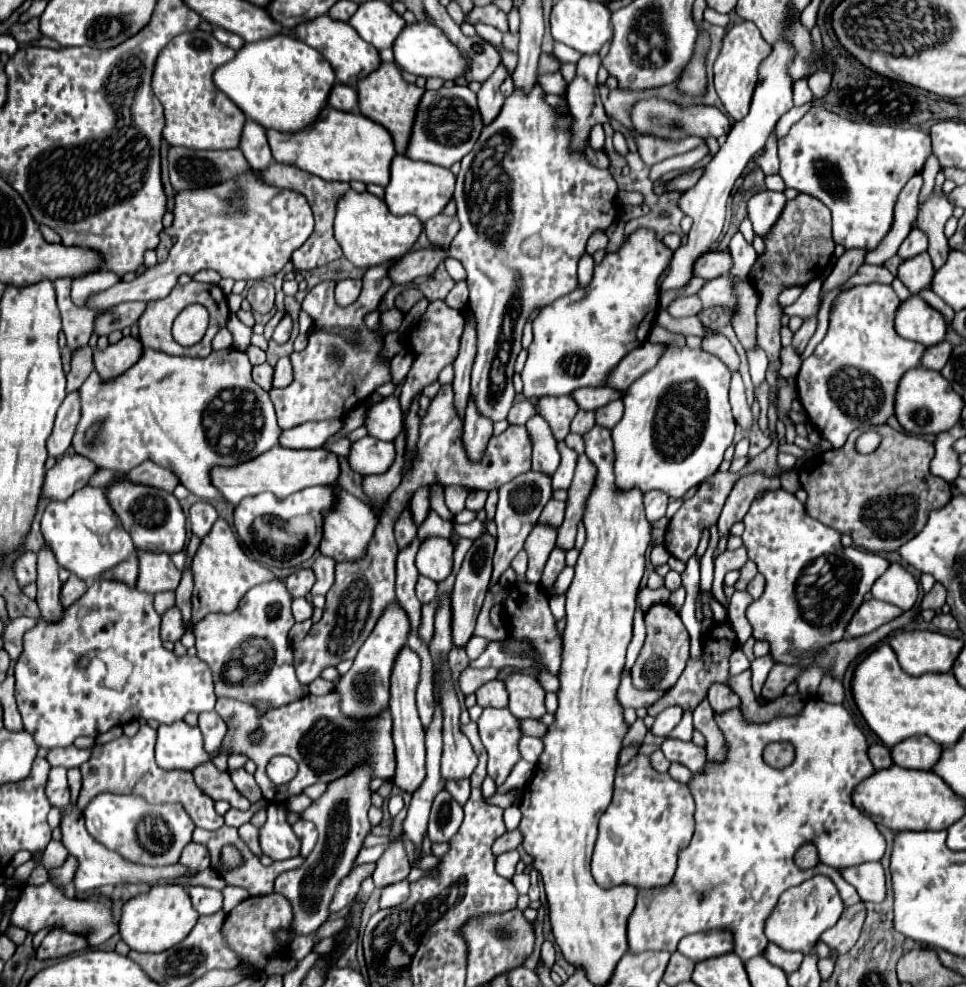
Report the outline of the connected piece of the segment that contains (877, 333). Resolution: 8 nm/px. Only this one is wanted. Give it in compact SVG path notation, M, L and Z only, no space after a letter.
M863 284L839 294L829 316L829 330L825 338L809 356L809 364L803 364L797 374L797 392L801 394L807 418L833 444L833 448L841 448L847 436L859 426L877 426L887 422L887 418L895 414L895 392L899 380L907 370L921 366L925 346L905 340L895 332L893 320L899 304L901 302L897 300L893 288L883 284Z

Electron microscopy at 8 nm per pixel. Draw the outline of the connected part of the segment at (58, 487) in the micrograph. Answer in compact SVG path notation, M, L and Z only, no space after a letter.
M79 454L63 456L51 470L47 470L41 496L49 500L67 500L75 490L87 484L95 470L97 466Z

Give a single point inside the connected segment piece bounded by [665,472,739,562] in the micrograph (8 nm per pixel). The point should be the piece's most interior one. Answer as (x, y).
(684, 531)

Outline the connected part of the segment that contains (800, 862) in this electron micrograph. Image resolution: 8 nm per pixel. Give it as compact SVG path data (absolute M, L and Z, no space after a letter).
M811 842L803 844L803 848L799 848L799 852L795 854L795 864L799 868L813 868L817 862L819 862L819 854L817 854L815 844Z

